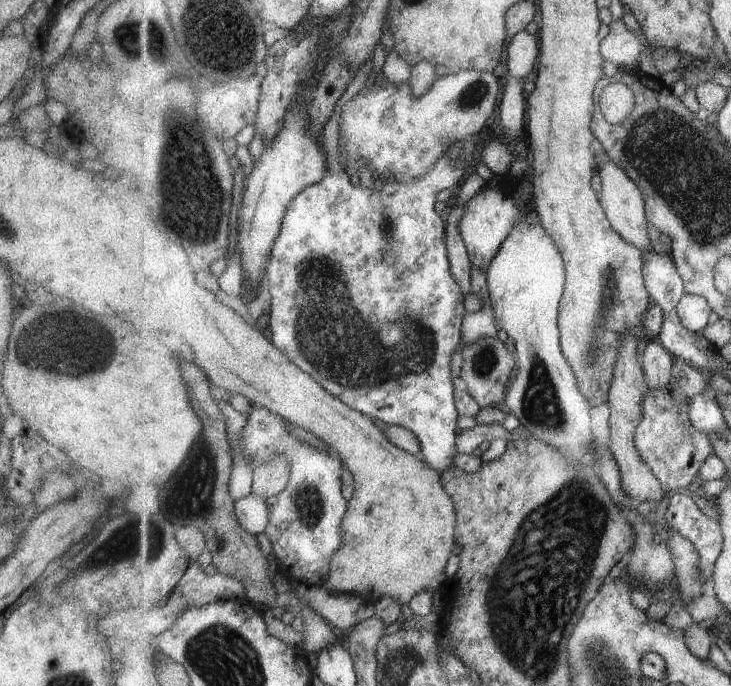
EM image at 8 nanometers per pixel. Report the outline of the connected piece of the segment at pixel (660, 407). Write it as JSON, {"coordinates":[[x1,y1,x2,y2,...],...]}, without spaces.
{"coordinates":[[669,390,650,391,643,401,644,419,636,434,636,443,643,460,671,493,687,491,691,482,698,481,700,470,714,446,703,431,694,427,690,417,690,398]]}

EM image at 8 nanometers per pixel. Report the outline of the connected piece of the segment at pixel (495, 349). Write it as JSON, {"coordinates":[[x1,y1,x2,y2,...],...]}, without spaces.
{"coordinates":[[483,337,476,343,467,345,462,352,464,361,461,365,461,378,468,386,468,391,479,403,479,409,495,406,503,402,508,393,507,382,511,381,517,368,515,354,507,350,507,346,497,337]]}

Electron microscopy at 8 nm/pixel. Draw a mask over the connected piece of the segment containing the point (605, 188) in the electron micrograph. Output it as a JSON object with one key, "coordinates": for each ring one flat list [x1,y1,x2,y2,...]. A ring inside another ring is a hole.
{"coordinates":[[600,150,596,161,599,164,597,172,602,178,602,191,599,194,600,201,614,229,627,242,638,246,643,252,647,249,653,249,654,244,650,239,648,230,651,224,649,224,646,215,646,198,642,188,639,188,639,185,630,177,630,174,627,174,626,170,623,170,623,167,616,165,616,162,609,156,607,151]]}

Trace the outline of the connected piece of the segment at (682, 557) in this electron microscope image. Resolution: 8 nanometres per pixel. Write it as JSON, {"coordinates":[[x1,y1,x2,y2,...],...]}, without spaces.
{"coordinates":[[673,530,668,541,674,556,676,580,682,592,683,601,692,601,705,594,705,581,700,577,700,554,697,547,681,533]]}

